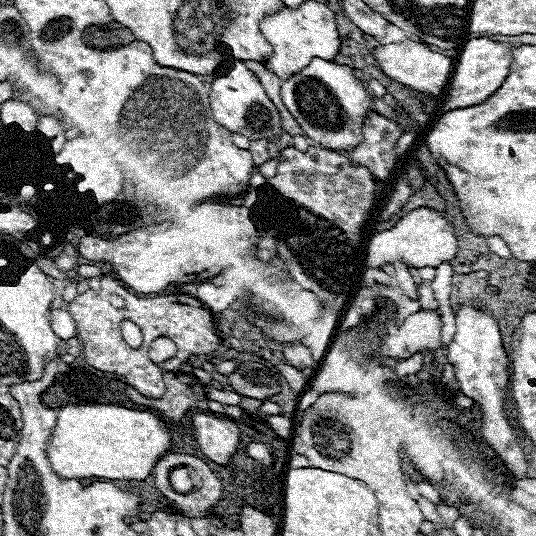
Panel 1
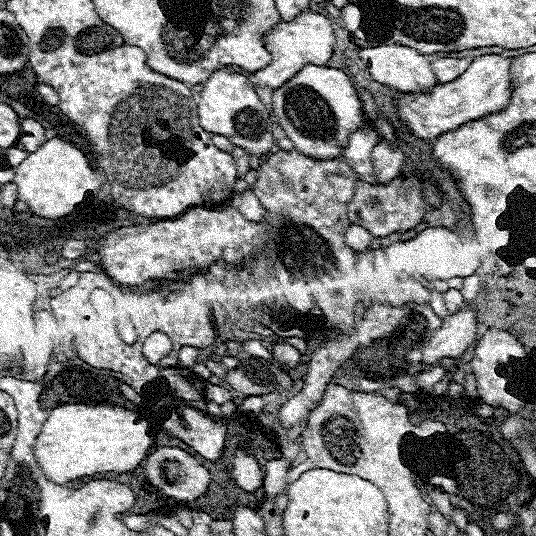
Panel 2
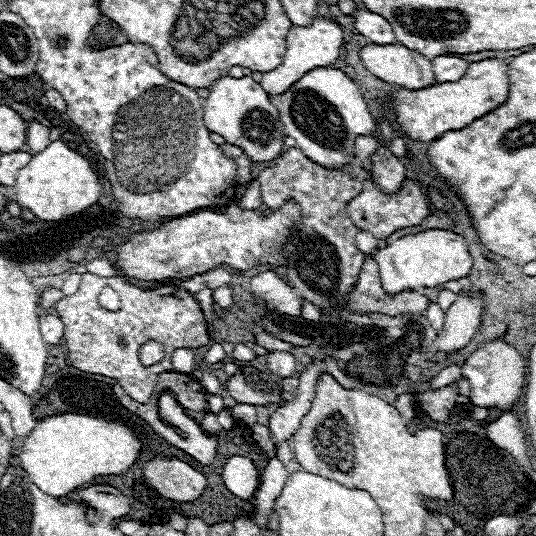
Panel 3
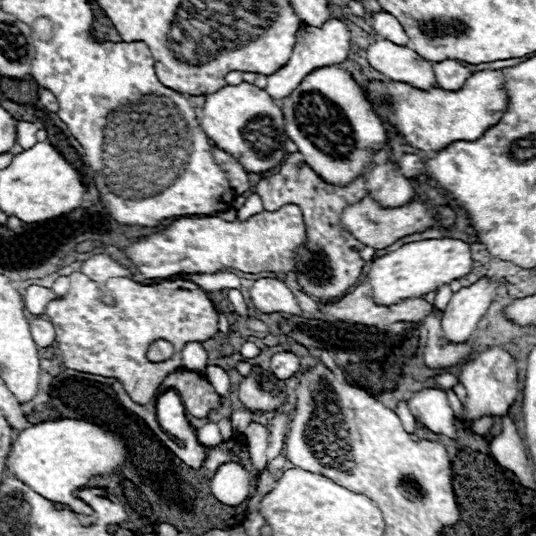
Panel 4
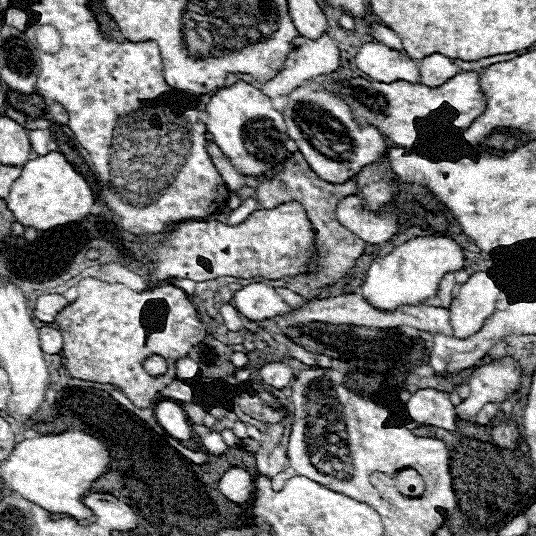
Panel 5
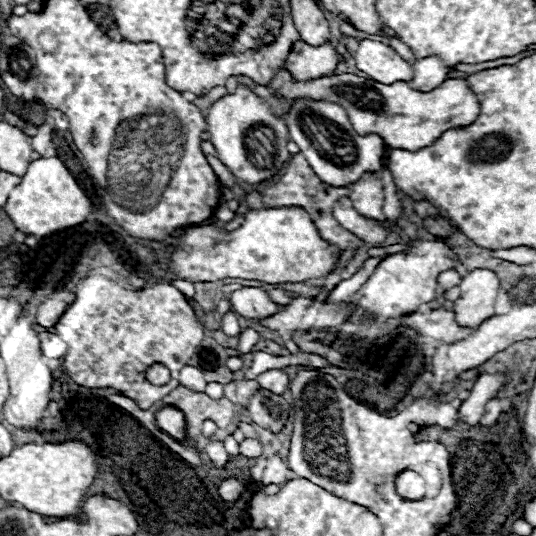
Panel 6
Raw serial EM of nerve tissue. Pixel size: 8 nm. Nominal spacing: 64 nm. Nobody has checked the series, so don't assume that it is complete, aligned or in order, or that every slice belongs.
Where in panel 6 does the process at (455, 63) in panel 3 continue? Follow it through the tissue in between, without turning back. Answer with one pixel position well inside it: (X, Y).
(431, 72)

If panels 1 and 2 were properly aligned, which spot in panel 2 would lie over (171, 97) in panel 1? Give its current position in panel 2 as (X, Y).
(161, 99)

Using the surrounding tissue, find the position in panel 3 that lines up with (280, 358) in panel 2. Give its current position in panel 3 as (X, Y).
(274, 359)

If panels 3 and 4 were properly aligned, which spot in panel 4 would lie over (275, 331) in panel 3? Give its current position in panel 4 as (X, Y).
(281, 327)

